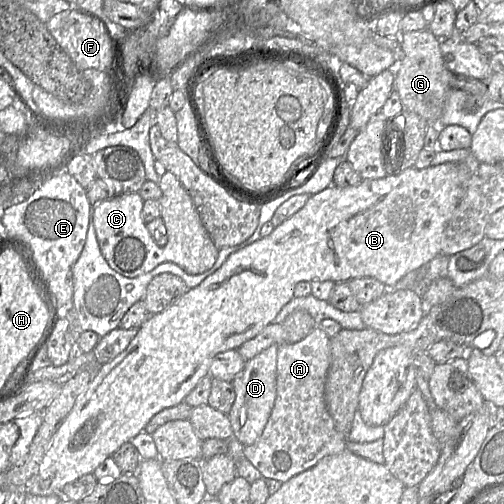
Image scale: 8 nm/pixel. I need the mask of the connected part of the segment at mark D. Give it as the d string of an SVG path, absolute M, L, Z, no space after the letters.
M273 344L250 360L236 375L232 384L235 400L227 414L234 437L244 446L254 444L261 436L270 417L276 399L276 372L278 344Z

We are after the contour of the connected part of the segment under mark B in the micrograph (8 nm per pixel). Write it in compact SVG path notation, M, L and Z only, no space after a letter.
M452 162L429 166L424 169L410 167L400 174L389 174L381 179L362 180L358 185L352 187L341 188L331 185L323 191L311 195L299 211L285 220L281 225L275 227L269 236L260 238L245 248L232 253L218 270L205 278L198 286L187 290L185 294L160 313L149 315L139 327L137 335L128 347L113 360L101 365L95 371L95 376L90 381L88 387L78 396L72 410L54 434L39 465L37 475L26 486L26 495L61 495L62 489L66 484L73 482L85 474L93 473L121 445L131 441L140 432L145 431L146 425L154 415L163 409L176 406L183 402L198 382L203 377L209 375L212 360L218 353L230 349L238 349L244 342L257 336L266 326L272 323L282 307L294 298L294 288L297 283L312 281L333 281L340 283L348 282L355 278L371 277L383 283L388 289L393 288L406 274L421 268L441 254L444 230L463 195L464 189L461 185L458 166L457 163Z

